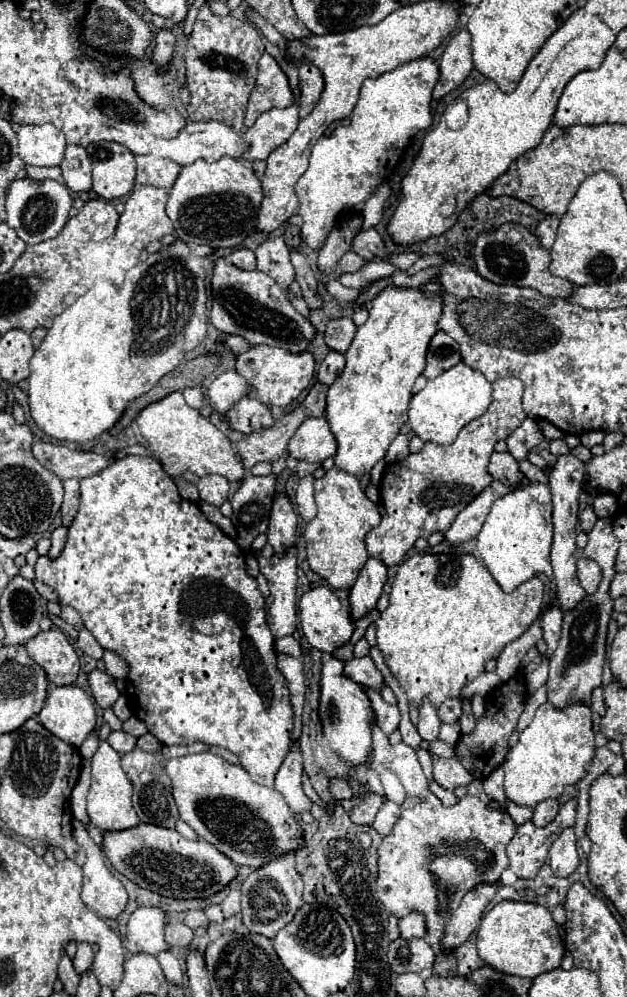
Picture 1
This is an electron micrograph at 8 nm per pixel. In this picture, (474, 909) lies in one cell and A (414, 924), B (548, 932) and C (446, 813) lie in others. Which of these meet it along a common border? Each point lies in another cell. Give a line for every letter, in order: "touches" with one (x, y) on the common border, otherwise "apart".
A: apart
B: touches (479, 920)
C: touches (456, 908)

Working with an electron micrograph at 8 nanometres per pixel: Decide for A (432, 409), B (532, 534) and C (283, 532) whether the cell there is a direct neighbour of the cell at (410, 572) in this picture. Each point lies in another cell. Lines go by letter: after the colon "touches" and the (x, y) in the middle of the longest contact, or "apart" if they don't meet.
A: apart
B: touches (496, 580)
C: apart

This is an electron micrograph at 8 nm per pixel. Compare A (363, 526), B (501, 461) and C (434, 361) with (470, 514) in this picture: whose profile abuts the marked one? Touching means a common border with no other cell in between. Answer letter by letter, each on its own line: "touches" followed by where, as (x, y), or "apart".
A: apart
B: touches (504, 483)
C: apart

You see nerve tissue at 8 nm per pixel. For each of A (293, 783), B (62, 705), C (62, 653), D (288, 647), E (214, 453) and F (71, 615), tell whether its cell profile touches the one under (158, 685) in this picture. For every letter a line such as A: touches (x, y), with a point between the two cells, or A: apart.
A: touches (281, 764)
B: apart
C: apart
D: touches (274, 647)
E: touches (162, 467)
F: touches (77, 611)

